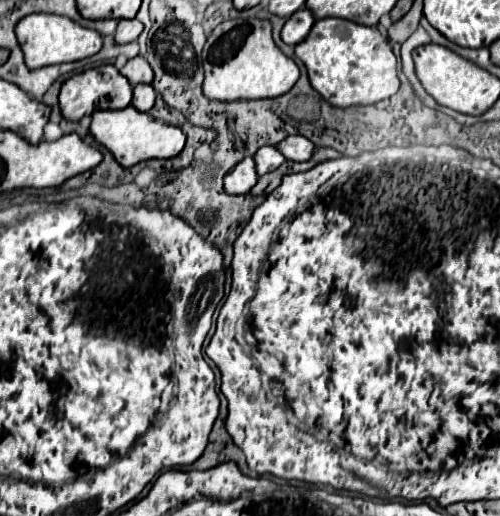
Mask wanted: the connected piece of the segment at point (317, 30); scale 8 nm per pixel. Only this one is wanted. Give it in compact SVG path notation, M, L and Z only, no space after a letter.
M343 18L317 20L309 36L295 46L295 54L305 62L311 86L331 104L349 108L357 104L375 104L391 98L399 90L397 58L391 42L377 28L361 26Z

